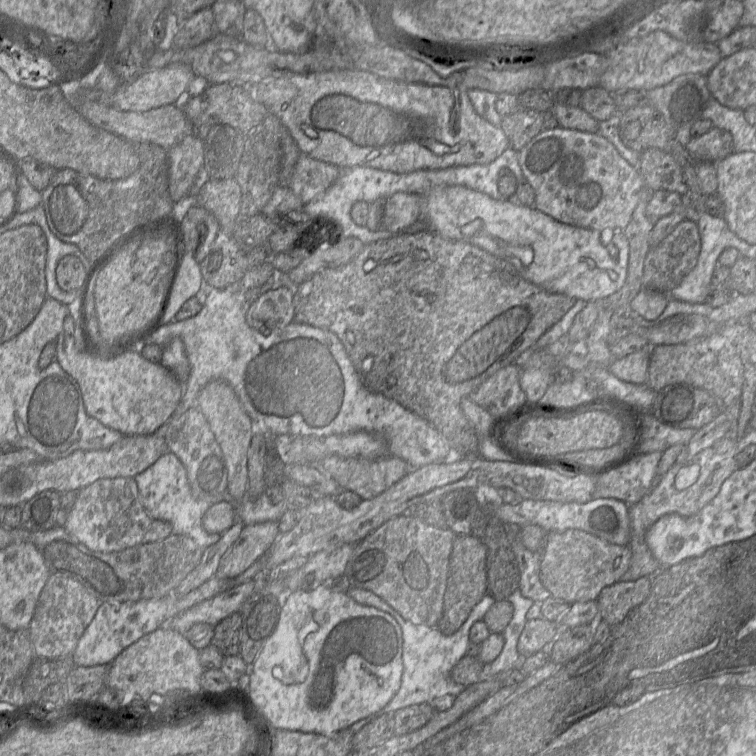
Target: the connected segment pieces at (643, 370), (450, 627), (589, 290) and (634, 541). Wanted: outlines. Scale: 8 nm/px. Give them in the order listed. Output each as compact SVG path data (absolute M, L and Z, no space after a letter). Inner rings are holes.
M643 348L620 359L614 359L609 371L620 380L632 384L646 384L651 348Z
M456 535L449 562L449 573L444 594L443 614L437 628L444 635L454 634L467 620L472 609L487 594L487 548L479 538Z
M461 185L439 186L432 189L427 194L421 197L422 197L422 217L421 218L423 218L428 223L429 229L431 231L439 234L444 238L469 242L499 258L508 261L514 266L514 268L516 269L516 271L519 273L520 276L522 276L524 279L540 286L541 288L549 292L565 294L570 297L574 297L576 299L582 299L586 302L599 301L619 291L626 282L627 275L628 275L628 262L629 262L629 242L627 237L624 234L623 229L621 228L613 229L614 232L613 232L611 244L617 248L617 258L614 259L611 256L610 251L602 244L601 231L580 228L580 227L559 222L553 219L552 217L550 217L549 215L546 215L545 213L536 209L535 207L528 207L511 199L495 200L490 196L488 196L487 194L478 192L476 190Z
M724 437L686 462L675 463L645 497L634 505L628 505L630 517L628 547L631 550L632 559L630 567L621 578L622 581L634 581L647 577L661 566L646 544L645 536L648 529L664 515L677 514L691 517L697 514L718 494L724 481L739 469L736 463L737 454L737 442Z

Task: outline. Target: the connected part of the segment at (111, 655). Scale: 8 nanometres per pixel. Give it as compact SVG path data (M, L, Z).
M217 574L185 595L173 591L159 598L135 602L102 602L71 656L75 667L110 665L125 648L148 633L167 625L176 615L206 599L229 590L231 580L233 579L227 579Z

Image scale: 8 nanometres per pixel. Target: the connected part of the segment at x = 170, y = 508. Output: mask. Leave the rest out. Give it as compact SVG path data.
M166 452L150 467L134 477L141 503L146 512L154 519L171 523L173 533L192 538L198 545L207 548L222 537L221 533L210 533L203 527L202 519L212 505L221 501L233 501L227 493L213 498L196 498L192 494L187 472L180 459L173 452Z

